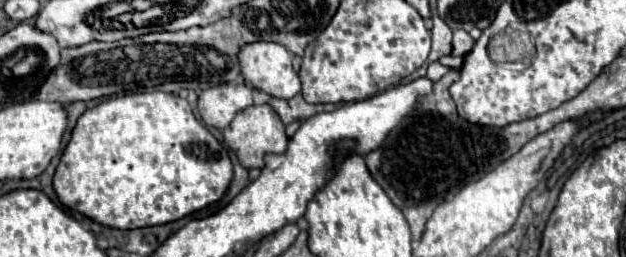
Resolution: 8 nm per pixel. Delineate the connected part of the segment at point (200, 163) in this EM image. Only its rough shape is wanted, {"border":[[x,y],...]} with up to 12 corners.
{"border":[[173,93],[87,109],[53,177],[115,229],[221,201],[233,165]]}

